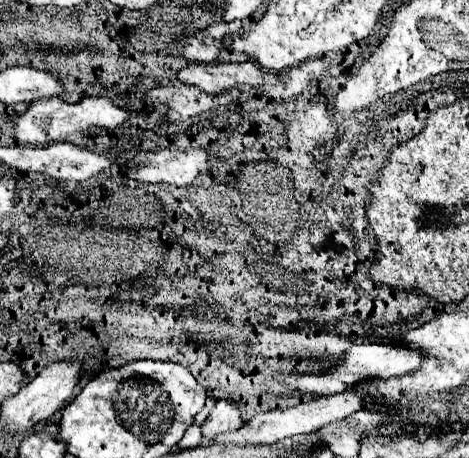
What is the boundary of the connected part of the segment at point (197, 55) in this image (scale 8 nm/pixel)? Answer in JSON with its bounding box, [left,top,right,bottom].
[183,31,225,63]

